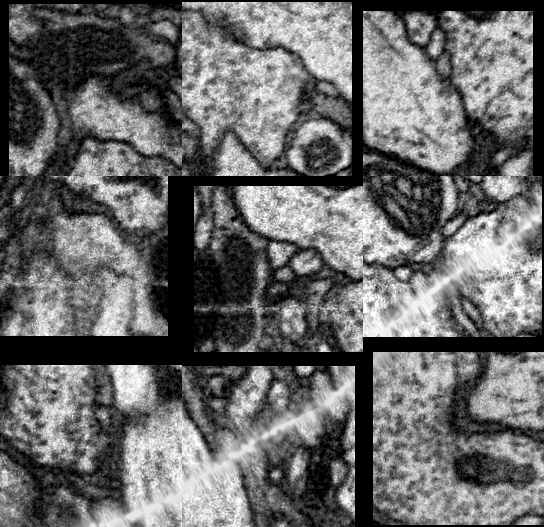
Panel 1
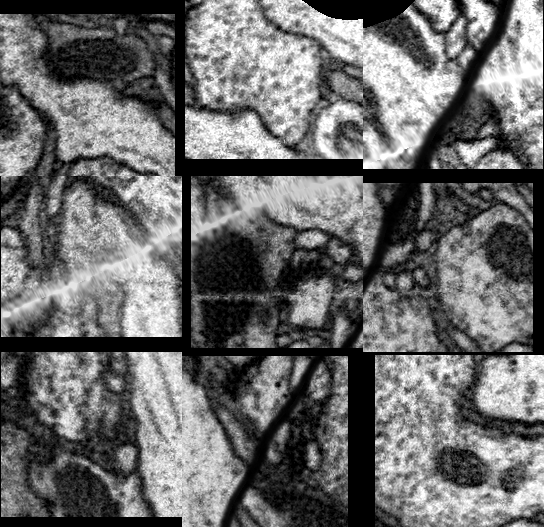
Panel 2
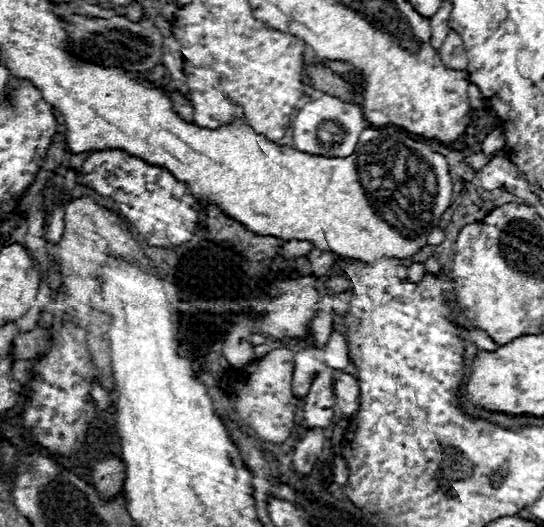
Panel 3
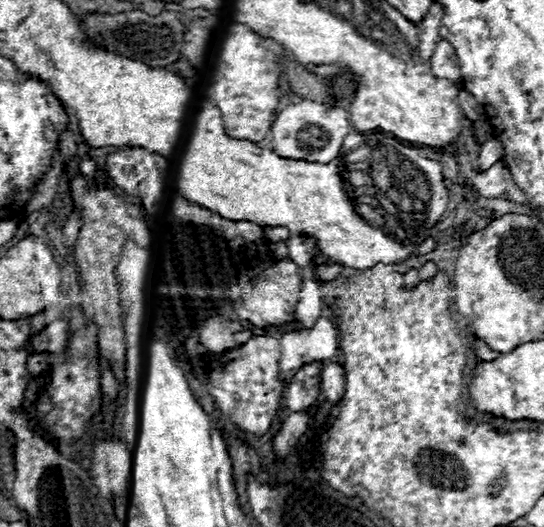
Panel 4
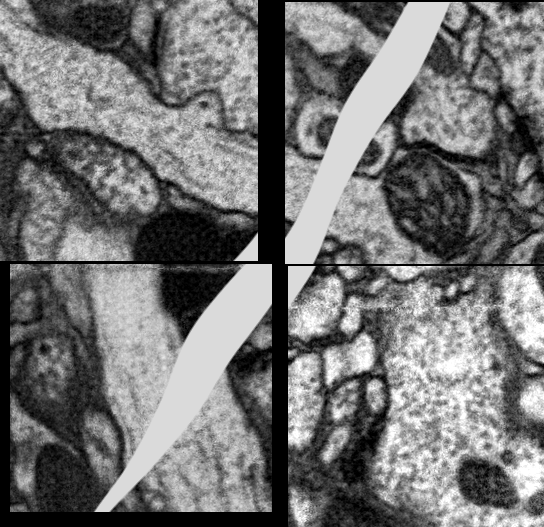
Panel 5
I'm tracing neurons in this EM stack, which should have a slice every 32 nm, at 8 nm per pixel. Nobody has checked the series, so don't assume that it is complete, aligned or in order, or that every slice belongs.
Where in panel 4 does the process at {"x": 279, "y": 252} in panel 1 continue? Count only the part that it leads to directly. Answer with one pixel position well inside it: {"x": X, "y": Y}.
{"x": 273, "y": 234}

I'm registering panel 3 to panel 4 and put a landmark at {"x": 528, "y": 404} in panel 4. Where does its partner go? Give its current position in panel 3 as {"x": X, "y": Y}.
{"x": 531, "y": 396}

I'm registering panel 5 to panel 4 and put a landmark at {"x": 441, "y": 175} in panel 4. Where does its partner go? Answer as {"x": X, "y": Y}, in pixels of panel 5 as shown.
{"x": 480, "y": 189}

